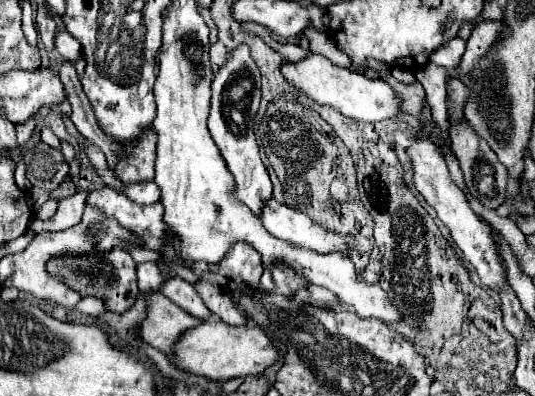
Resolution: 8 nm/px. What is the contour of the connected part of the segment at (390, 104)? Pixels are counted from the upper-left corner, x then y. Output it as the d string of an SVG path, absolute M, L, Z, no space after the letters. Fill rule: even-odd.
M308 55L296 63L290 59L284 59L282 75L296 91L306 93L312 101L320 105L328 105L340 111L342 115L358 121L382 121L386 117L394 117L400 111L400 105L398 105L400 101L388 83L380 79L370 79L350 69L342 69L334 65L330 59L326 59L324 55Z

